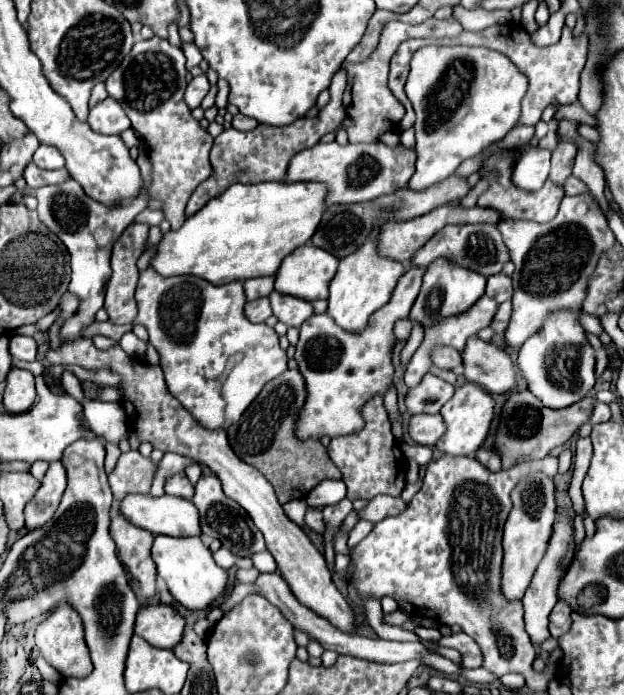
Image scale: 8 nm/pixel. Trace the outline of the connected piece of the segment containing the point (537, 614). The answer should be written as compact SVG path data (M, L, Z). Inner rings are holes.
M564 513L556 519L554 523L554 529L552 529L552 539L548 541L548 549L544 553L544 559L540 561L540 567L536 569L536 575L532 577L532 583L528 585L528 591L524 593L524 621L526 621L526 631L532 639L532 643L542 643L544 639L550 637L550 631L548 631L548 615L552 611L552 607L556 605L558 601L558 585L566 573L564 569L564 559L566 559L566 553L572 545L572 537L574 537L574 521Z

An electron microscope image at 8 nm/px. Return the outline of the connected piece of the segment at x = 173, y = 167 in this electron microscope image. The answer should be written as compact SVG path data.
M152 37L148 41L134 43L132 51L106 79L106 89L114 97L132 121L132 129L140 133L144 145L148 143L148 155L152 161L152 185L150 197L164 203L164 215L172 229L180 229L184 223L184 207L192 191L212 175L208 153L212 149L212 137L192 117L184 103L186 89L186 57L180 47L172 47L166 39Z

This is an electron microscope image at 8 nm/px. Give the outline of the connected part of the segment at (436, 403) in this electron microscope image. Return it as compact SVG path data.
M426 375L422 383L408 391L406 395L406 407L412 415L416 413L440 413L446 401L450 401L454 395L454 387L446 381L442 381L436 375Z

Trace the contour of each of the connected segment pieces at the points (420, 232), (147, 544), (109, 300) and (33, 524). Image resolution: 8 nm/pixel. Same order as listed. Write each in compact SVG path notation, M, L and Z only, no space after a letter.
M442 205L442 207L436 207L434 211L422 215L422 217L410 219L410 221L388 221L388 223L384 223L380 233L378 233L380 255L392 257L396 261L406 261L406 259L412 259L414 253L436 231L440 231L440 227L444 227L444 225L452 225L452 223L460 223L460 225L466 225L466 223L492 223L492 225L498 225L498 221L500 221L500 215L494 209L484 209L484 207L470 207L468 209L468 207L462 207L462 205Z
M118 509L110 511L110 535L116 543L118 557L130 575L130 587L138 595L140 605L148 605L156 595L156 565L150 557L154 535L128 523Z
M132 223L122 235L120 239L113 245L110 265L112 275L108 281L108 291L106 291L106 303L104 309L108 313L108 321L114 325L122 325L122 323L132 323L136 317L136 301L134 301L134 289L136 289L136 281L138 281L138 267L136 261L144 251L146 239L148 239L148 225L144 223Z
M52 461L42 479L40 489L36 491L36 495L28 501L28 507L24 509L26 529L38 529L54 517L64 489L66 489L64 465L60 461Z

